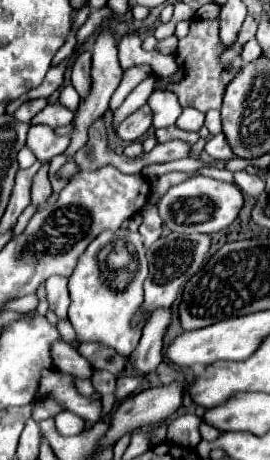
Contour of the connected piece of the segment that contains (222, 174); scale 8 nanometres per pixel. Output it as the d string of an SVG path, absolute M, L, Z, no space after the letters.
M203 167L199 169L199 173L201 175L205 175L208 177L213 177L215 179L219 179L221 181L226 181L229 183L233 183L234 176L233 172L227 170L227 169L220 169L217 167Z

